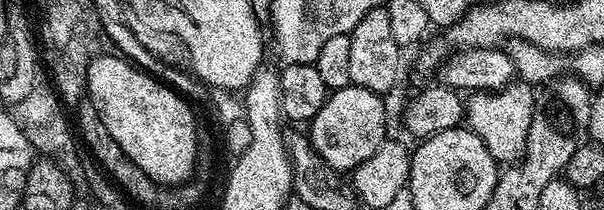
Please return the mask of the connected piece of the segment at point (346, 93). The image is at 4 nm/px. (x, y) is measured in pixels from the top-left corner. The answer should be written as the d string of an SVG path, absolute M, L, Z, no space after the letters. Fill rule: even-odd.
M353 84L334 89L325 98L323 107L319 107L313 120L308 122L307 136L318 155L332 169L352 171L359 163L375 155L375 151L387 138L385 101L386 98L382 94Z

